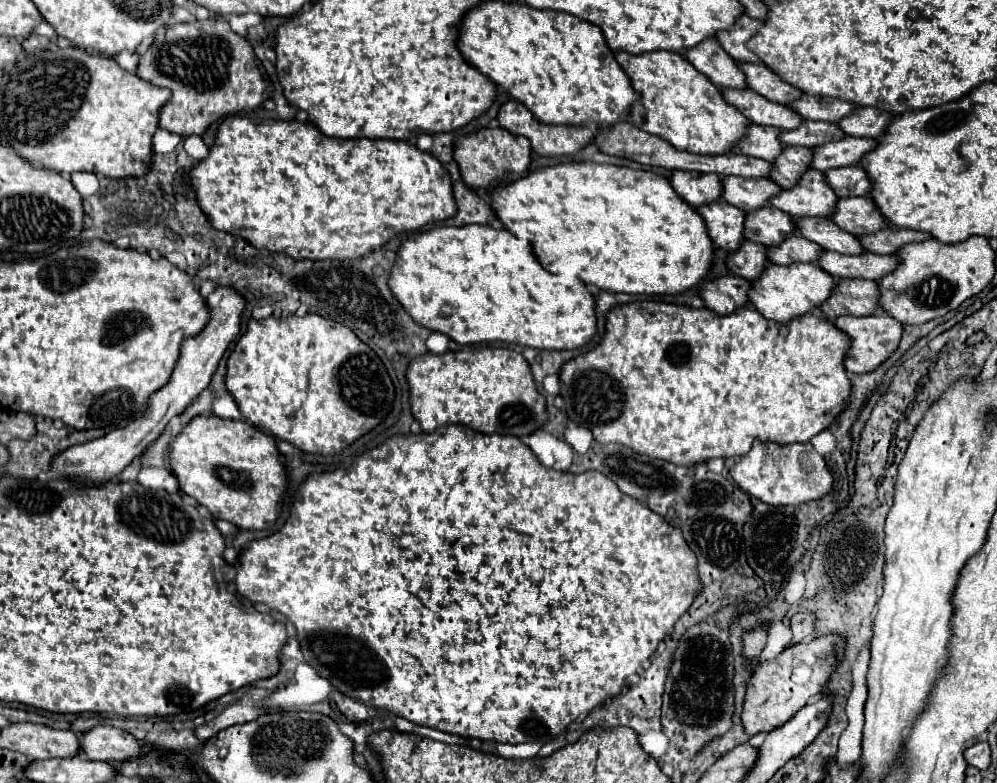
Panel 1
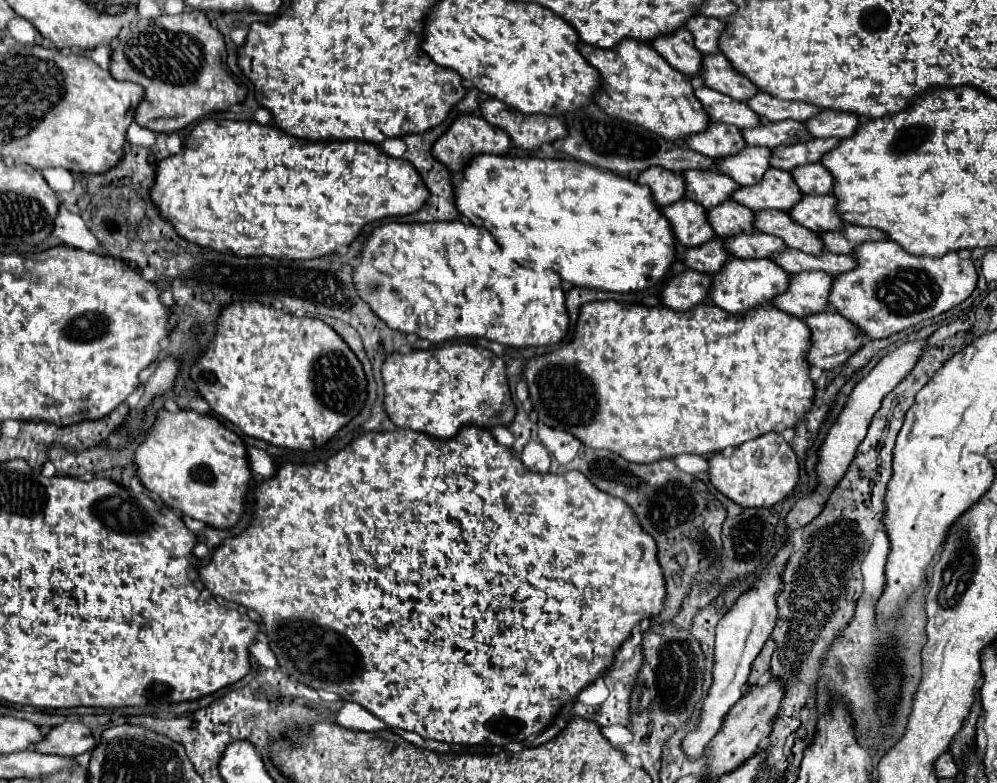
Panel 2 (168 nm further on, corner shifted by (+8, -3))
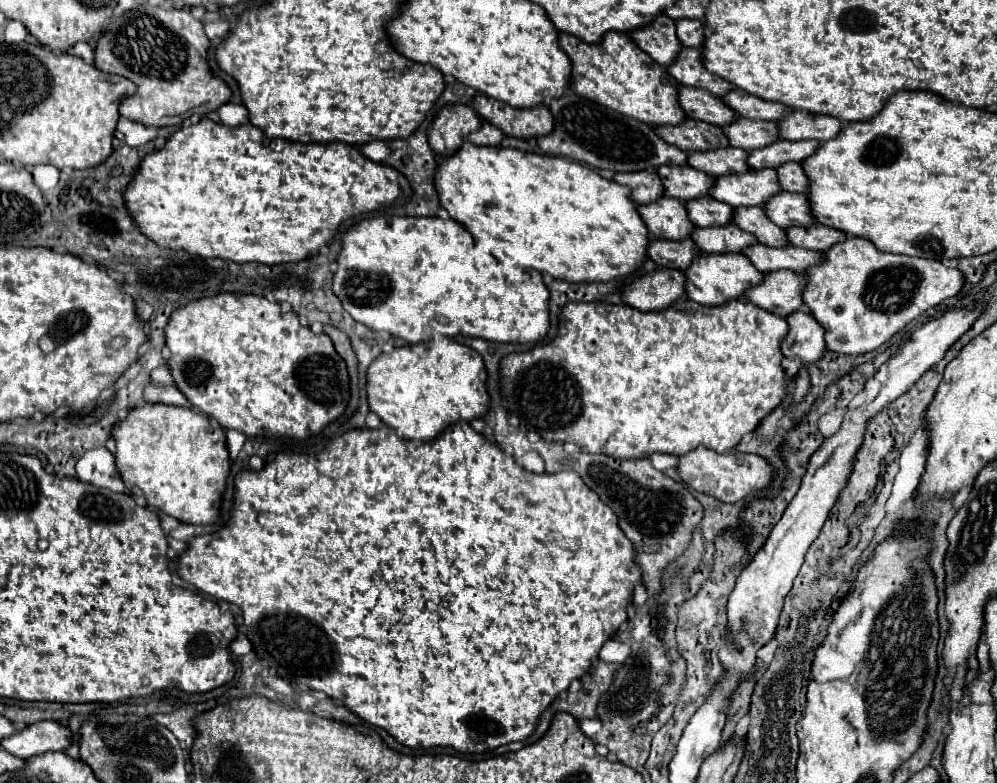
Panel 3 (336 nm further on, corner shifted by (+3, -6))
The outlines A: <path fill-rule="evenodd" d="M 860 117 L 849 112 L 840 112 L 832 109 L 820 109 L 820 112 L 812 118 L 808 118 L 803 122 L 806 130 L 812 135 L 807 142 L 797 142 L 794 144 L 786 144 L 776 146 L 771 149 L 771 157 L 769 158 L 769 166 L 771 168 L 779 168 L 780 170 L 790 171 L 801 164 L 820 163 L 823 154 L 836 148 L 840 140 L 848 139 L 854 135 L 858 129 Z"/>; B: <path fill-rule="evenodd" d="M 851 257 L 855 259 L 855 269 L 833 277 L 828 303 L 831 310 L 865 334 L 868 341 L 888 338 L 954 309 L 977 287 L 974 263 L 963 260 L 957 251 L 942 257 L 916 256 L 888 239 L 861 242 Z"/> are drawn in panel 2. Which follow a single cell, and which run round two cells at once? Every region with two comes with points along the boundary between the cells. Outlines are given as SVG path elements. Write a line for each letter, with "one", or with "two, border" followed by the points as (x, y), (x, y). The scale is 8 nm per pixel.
A: two, border (812, 137), (831, 136), (839, 140)
B: one

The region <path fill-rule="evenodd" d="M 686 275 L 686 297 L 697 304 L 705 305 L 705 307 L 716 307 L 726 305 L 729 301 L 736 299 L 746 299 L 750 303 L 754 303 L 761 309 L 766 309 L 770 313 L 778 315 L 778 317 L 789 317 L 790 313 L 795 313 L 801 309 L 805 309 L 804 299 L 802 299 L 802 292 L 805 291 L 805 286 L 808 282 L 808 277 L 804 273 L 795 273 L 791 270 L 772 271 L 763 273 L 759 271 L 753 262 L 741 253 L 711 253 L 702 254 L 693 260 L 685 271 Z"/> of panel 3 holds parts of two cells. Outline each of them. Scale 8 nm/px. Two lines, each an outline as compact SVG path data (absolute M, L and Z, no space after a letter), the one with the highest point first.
M741 253L702 254L693 260L685 271L686 297L705 307L726 305L729 301L742 299L745 292L765 280L764 273L759 271L753 262Z
M782 270L764 273L764 276L761 285L745 292L744 299L782 318L805 309L802 292L808 277L804 273Z

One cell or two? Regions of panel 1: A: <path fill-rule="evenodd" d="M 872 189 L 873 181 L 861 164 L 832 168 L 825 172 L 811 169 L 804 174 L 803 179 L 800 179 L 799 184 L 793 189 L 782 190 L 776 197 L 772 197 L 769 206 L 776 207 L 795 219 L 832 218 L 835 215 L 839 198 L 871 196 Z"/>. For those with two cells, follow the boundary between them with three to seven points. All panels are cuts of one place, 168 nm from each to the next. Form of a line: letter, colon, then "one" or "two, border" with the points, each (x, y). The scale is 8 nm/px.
A: two, border (824, 172), (827, 184), (839, 197)

